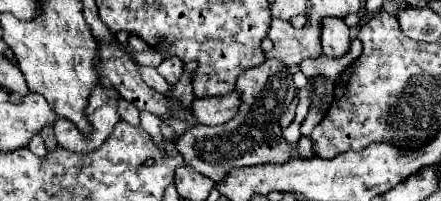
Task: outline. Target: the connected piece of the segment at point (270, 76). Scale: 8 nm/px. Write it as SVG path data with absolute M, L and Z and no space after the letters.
M266 60L264 64L240 74L236 82L236 92L242 94L242 104L232 120L220 126L196 124L174 140L186 164L194 166L198 172L202 172L214 182L222 180L222 176L236 166L254 166L266 162L284 164L294 154L294 146L282 138L280 126L280 116L296 94L296 86L288 68L284 68L278 60Z

